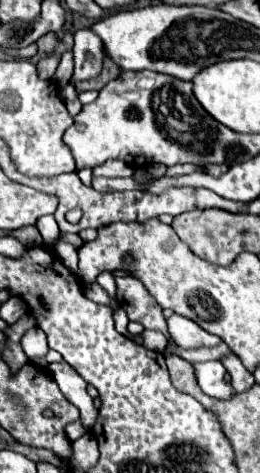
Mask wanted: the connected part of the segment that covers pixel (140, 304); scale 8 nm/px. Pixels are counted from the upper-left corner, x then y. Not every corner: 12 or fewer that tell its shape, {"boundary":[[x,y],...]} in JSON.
{"boundary":[[116,278],[118,302],[144,328],[168,332],[162,306],[138,278]]}

